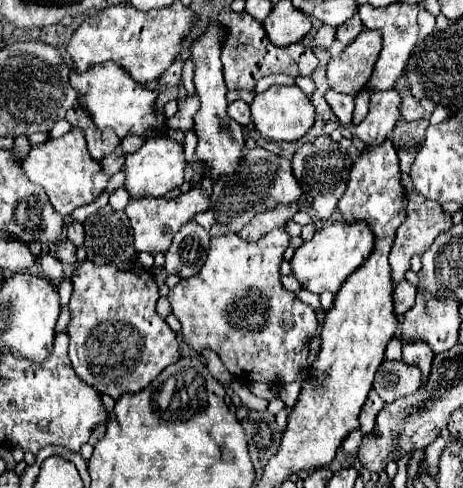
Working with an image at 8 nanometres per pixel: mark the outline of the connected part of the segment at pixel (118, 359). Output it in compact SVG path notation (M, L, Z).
M85 260L77 264L71 280L69 358L83 382L117 400L123 390L143 390L157 374L179 360L177 336L155 312L159 292L153 274L137 260L105 266Z

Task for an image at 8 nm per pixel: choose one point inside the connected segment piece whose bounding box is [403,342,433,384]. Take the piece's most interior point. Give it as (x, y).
(418, 354)

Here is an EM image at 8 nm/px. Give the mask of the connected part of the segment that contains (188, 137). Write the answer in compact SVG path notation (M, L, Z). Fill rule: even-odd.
M193 130L185 132L185 142L183 144L185 144L185 158L187 158L187 162L191 162L193 156L195 156L195 146L197 146L197 136L195 136Z

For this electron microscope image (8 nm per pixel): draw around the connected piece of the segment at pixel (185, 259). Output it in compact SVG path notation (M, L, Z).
M187 222L173 238L171 248L165 252L167 274L177 274L181 278L195 276L207 260L209 232L197 222Z

